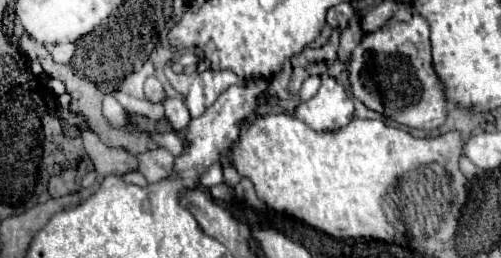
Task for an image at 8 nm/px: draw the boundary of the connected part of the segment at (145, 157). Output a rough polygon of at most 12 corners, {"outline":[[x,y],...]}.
{"outline":[[167,149],[137,155],[139,171],[157,183],[173,171]]}

